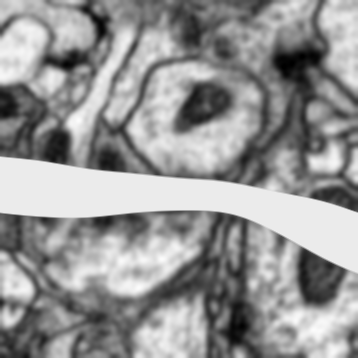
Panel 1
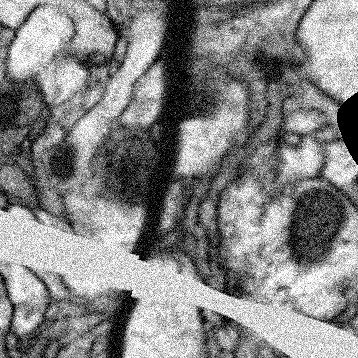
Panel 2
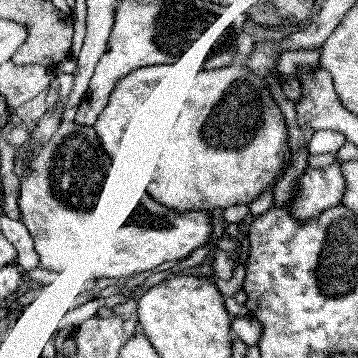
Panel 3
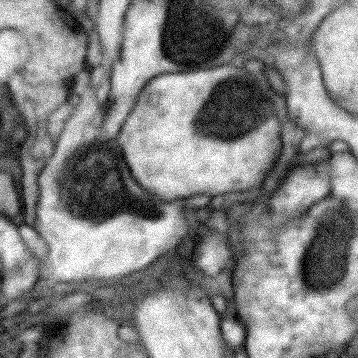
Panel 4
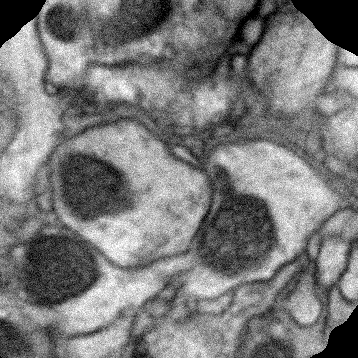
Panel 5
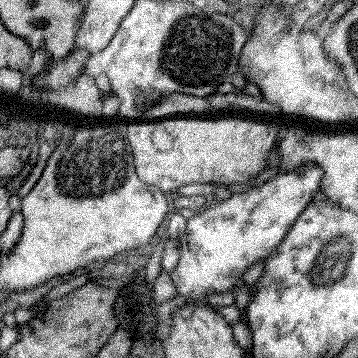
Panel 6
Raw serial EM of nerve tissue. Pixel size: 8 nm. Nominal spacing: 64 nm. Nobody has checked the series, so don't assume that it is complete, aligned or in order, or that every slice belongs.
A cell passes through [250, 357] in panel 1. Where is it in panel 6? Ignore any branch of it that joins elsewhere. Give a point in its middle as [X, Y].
[243, 335]

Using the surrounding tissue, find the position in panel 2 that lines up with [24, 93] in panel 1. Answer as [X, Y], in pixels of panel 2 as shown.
[36, 93]

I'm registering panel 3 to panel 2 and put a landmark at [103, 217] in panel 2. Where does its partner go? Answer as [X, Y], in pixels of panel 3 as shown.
[56, 218]

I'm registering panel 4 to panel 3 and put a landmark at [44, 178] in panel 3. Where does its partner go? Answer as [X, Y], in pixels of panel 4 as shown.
[67, 189]

